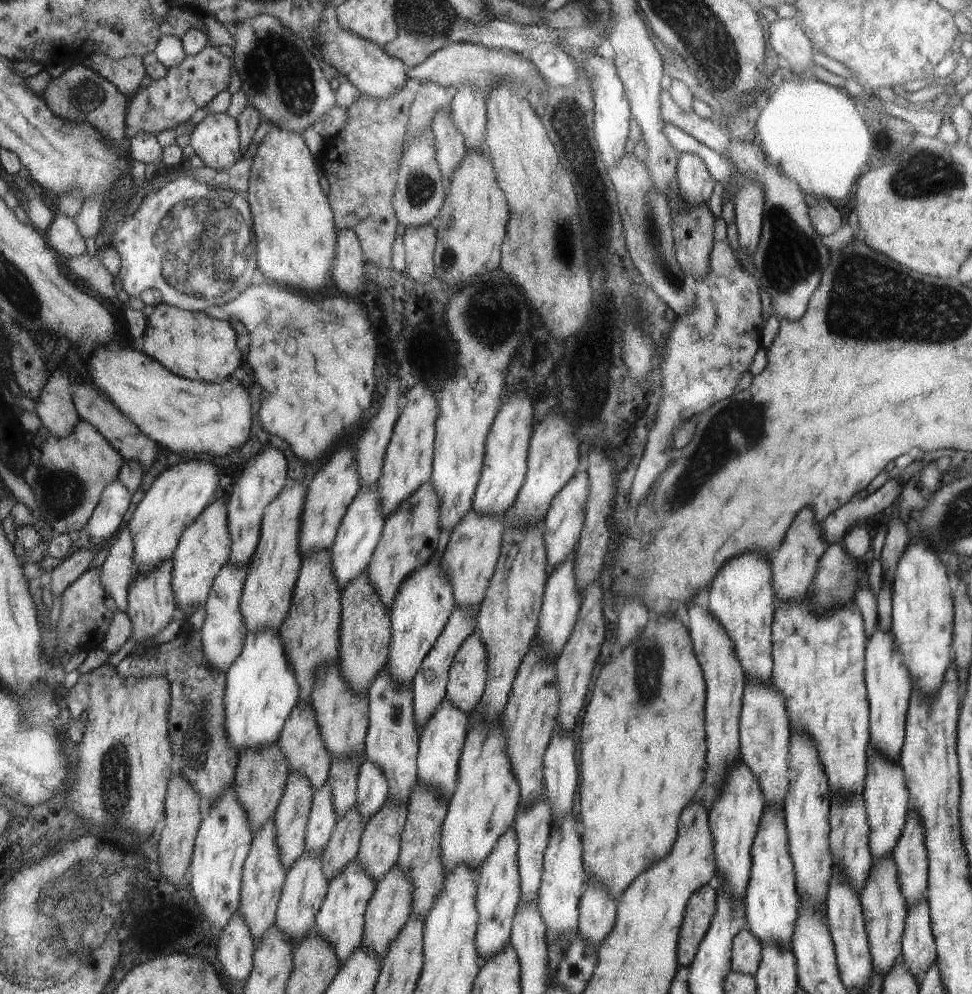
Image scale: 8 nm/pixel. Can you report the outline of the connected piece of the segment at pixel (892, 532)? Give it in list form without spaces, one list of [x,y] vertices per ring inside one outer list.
[[[896,520],[890,530],[888,530],[888,536],[886,536],[886,544],[884,544],[884,550],[882,550],[882,568],[884,568],[884,576],[894,582],[894,574],[896,574],[896,568],[898,568],[898,562],[906,550],[906,544],[908,543],[908,530],[906,526]]]

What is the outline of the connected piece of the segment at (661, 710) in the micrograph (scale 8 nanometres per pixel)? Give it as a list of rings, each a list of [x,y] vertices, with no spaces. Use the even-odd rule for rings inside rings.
[[[670,620],[670,622],[672,622],[672,624],[652,624],[652,626],[654,626],[654,628],[652,628],[652,636],[648,636],[648,634],[646,634],[646,630],[644,630],[644,634],[640,634],[638,642],[634,642],[632,646],[626,646],[626,648],[622,650],[622,654],[620,654],[620,656],[610,658],[606,664],[602,666],[602,670],[595,684],[592,698],[586,708],[586,712],[584,712],[582,728],[580,728],[580,740],[582,743],[580,744],[580,793],[578,794],[578,798],[580,798],[580,800],[578,800],[578,802],[580,802],[581,822],[584,824],[584,834],[581,835],[583,846],[582,860],[586,871],[588,872],[588,877],[594,876],[594,878],[598,878],[598,882],[606,886],[606,890],[608,890],[608,894],[610,894],[612,898],[620,898],[620,894],[622,894],[622,892],[632,884],[632,880],[634,880],[638,874],[642,874],[644,870],[648,870],[656,860],[662,860],[662,858],[672,850],[674,840],[676,840],[676,830],[678,830],[678,818],[680,818],[680,812],[682,812],[682,810],[692,802],[694,792],[700,788],[700,784],[702,784],[702,780],[704,780],[704,770],[706,770],[706,742],[704,742],[704,702],[706,702],[706,684],[704,684],[704,674],[702,674],[702,668],[700,668],[700,664],[698,664],[698,660],[696,660],[696,656],[694,656],[694,650],[696,649],[692,648],[692,642],[690,642],[688,632],[684,630],[684,626],[682,626],[682,624],[678,624],[678,622],[674,622],[674,620]]]

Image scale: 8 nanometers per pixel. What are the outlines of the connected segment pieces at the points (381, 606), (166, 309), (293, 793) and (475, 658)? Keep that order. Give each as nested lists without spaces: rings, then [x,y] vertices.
[[[362,572],[352,583],[344,586],[345,606],[342,615],[342,648],[338,661],[346,680],[358,692],[367,692],[373,681],[385,668],[389,660],[390,647],[393,642],[393,624],[391,608],[382,601],[381,594],[368,572]]]
[[[166,302],[146,305],[143,311],[149,320],[143,350],[156,360],[162,360],[172,372],[202,382],[224,382],[242,366],[242,352],[238,348],[238,333],[228,320],[210,317],[205,312],[194,312],[174,307]]]
[[[294,770],[288,774],[280,806],[272,818],[277,825],[277,842],[287,872],[306,852],[304,830],[311,814],[314,793],[308,778],[302,772]]]
[[[475,631],[456,654],[449,671],[448,694],[450,700],[462,712],[469,714],[485,694],[489,676],[489,656],[481,634]]]

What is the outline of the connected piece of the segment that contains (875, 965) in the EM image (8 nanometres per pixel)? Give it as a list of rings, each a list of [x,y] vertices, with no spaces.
[[[891,856],[877,860],[865,887],[859,891],[864,926],[870,946],[873,972],[888,974],[896,966],[902,954],[902,932],[906,918],[906,898],[901,888],[897,862]]]

